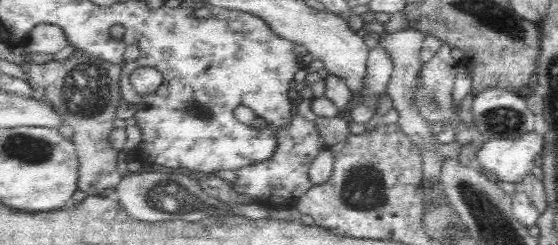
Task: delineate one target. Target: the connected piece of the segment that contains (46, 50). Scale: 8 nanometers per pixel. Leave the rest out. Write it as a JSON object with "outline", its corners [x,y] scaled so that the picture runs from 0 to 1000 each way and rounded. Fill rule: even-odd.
{"outline":[[[72,98],[50,139],[45,208],[97,224],[124,184],[116,135],[102,102]]]}

